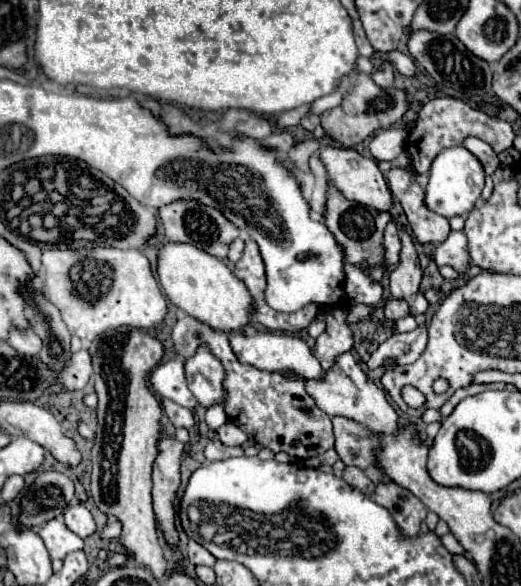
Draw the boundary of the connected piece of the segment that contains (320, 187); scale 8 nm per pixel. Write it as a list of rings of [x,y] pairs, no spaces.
[[[317,154],[311,156],[309,166],[311,166],[311,172],[315,176],[315,188],[313,188],[313,194],[309,196],[309,206],[311,206],[311,210],[317,210],[321,216],[325,216],[325,210],[327,210],[327,172],[325,172],[323,164],[319,164]]]

